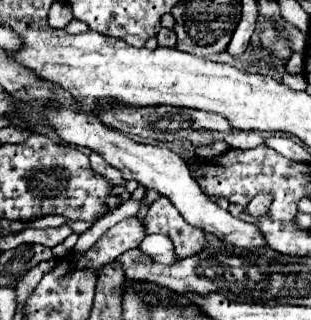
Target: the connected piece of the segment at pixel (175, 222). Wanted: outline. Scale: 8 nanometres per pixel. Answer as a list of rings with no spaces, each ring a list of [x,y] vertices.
[[[163,196],[149,206],[143,224],[149,234],[159,232],[169,236],[175,244],[177,256],[191,256],[205,244],[205,234],[199,228],[187,224],[183,216],[179,216],[179,212],[173,208],[173,204]]]

